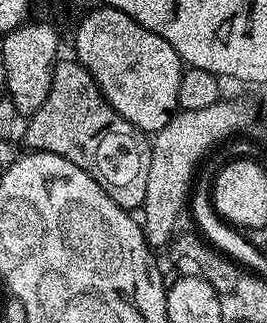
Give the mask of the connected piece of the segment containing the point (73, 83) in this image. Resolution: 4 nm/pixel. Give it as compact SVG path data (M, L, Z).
M61 60L54 66L51 92L47 100L43 100L41 107L28 119L23 142L24 145L29 145L26 147L30 151L42 150L71 160L71 164L83 168L83 172L87 172L97 183L104 186L107 196L125 210L133 212L136 211L136 206L137 209L144 207L147 192L145 171L151 168L150 139L144 130L135 128L111 108L109 101L101 95L91 72L87 72L87 68L83 68L80 62Z

